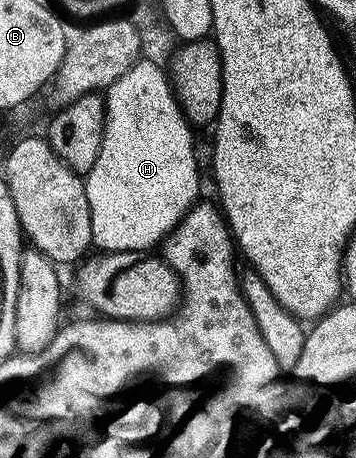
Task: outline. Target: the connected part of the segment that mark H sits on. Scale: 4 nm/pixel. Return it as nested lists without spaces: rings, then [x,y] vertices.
[[[145,59],[135,61],[126,71],[126,75],[118,75],[114,84],[109,85],[104,97],[106,103],[106,119],[104,120],[104,138],[102,147],[98,151],[98,159],[94,167],[86,175],[84,186],[86,187],[86,199],[90,203],[90,223],[92,224],[92,243],[97,250],[110,253],[139,253],[141,251],[151,250],[159,246],[164,238],[171,233],[193,205],[197,204],[200,193],[200,169],[196,166],[196,149],[192,146],[193,126],[190,124],[184,112],[180,109],[180,103],[176,100],[176,95],[172,87],[169,74],[165,66],[158,63],[152,63]]]

